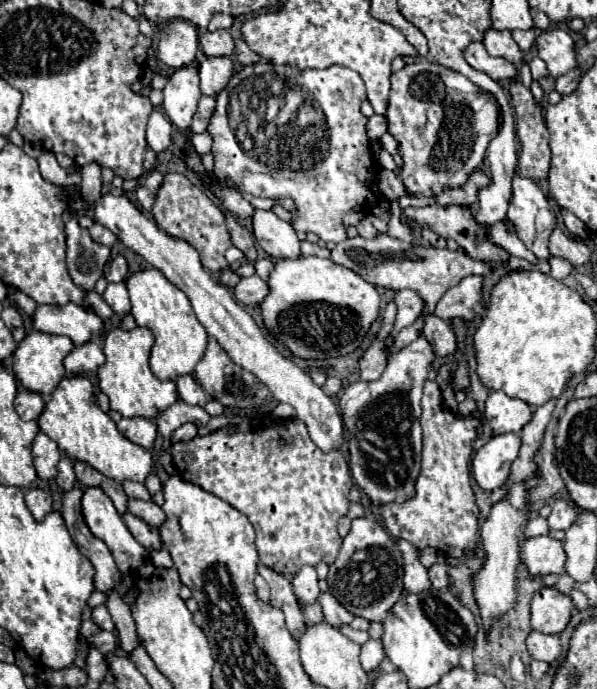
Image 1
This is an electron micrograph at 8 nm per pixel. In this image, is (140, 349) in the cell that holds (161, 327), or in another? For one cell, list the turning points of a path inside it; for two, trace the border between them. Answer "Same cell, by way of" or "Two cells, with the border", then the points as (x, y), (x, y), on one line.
Two cells, with the border (137, 326), (149, 329), (155, 337), (155, 343), (149, 360), (152, 373), (162, 381), (175, 380)

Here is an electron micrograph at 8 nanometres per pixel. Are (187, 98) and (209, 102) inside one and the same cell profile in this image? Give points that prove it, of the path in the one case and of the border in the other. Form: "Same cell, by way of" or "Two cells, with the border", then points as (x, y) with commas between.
Two cells, with the border (189, 131), (194, 115), (196, 114), (198, 108), (198, 103), (200, 102), (200, 99), (203, 97), (203, 95)

